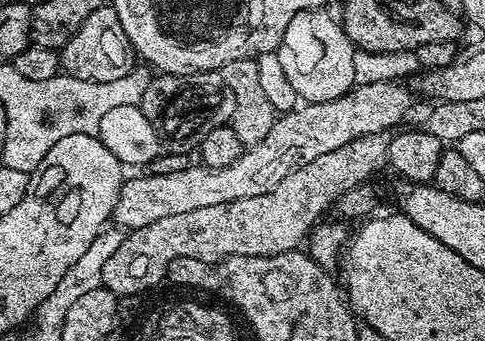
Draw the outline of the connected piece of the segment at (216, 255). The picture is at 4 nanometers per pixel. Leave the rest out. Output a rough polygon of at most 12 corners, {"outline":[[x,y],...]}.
{"outline":[[352,139],[252,199],[131,229],[104,264],[145,294],[172,259],[293,253],[340,195],[387,168]]}

